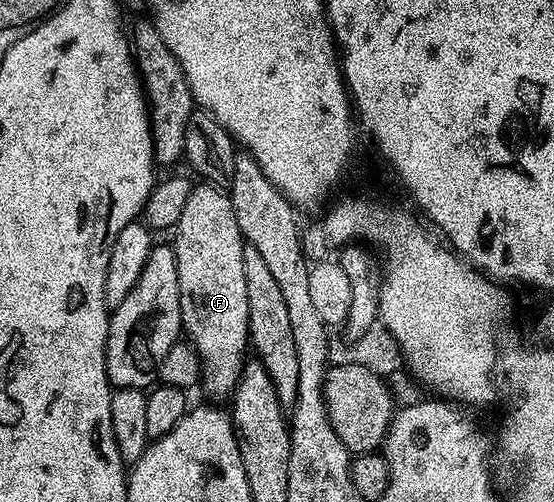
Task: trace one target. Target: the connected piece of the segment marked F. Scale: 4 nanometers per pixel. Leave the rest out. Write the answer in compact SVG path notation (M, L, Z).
M200 183L190 191L190 199L182 210L182 219L174 226L174 248L178 263L178 291L180 292L180 320L183 332L200 356L202 389L212 397L227 398L235 390L240 372L249 352L248 304L246 303L246 274L242 272L244 236L238 231L238 219L234 219L232 198L223 188L211 183Z

